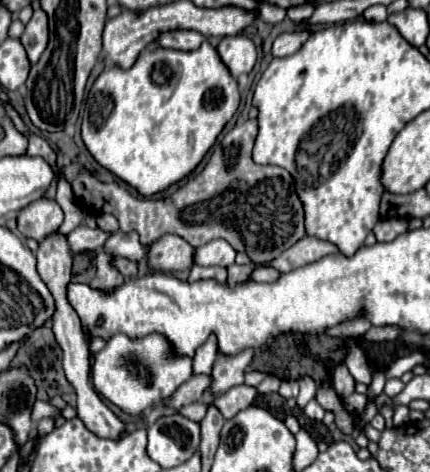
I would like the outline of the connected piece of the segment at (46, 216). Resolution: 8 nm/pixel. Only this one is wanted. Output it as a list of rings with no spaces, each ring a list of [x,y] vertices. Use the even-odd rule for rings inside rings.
[[[41,198],[17,214],[17,224],[23,236],[39,242],[47,232],[55,232],[63,224],[63,210],[55,200]]]

